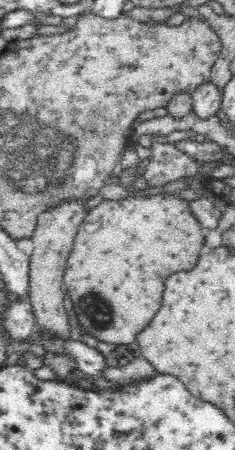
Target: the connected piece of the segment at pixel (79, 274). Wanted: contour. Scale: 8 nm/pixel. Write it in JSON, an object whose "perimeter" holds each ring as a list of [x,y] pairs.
{"perimeter":[[[149,190],[148,192],[136,194],[135,196],[126,196],[123,200],[103,199],[99,206],[95,206],[87,211],[83,222],[77,227],[73,244],[66,260],[64,272],[64,285],[68,294],[75,304],[75,312],[79,316],[79,322],[93,336],[97,336],[103,342],[111,342],[111,344],[129,344],[135,340],[135,336],[139,334],[139,330],[143,330],[143,326],[147,326],[147,322],[151,322],[149,318],[153,318],[153,314],[159,310],[161,306],[161,292],[163,292],[163,280],[177,272],[177,270],[191,270],[191,266],[197,264],[197,258],[204,251],[203,243],[205,242],[205,229],[201,226],[200,221],[190,208],[190,201],[179,198],[177,192],[167,194],[159,190]]]}

